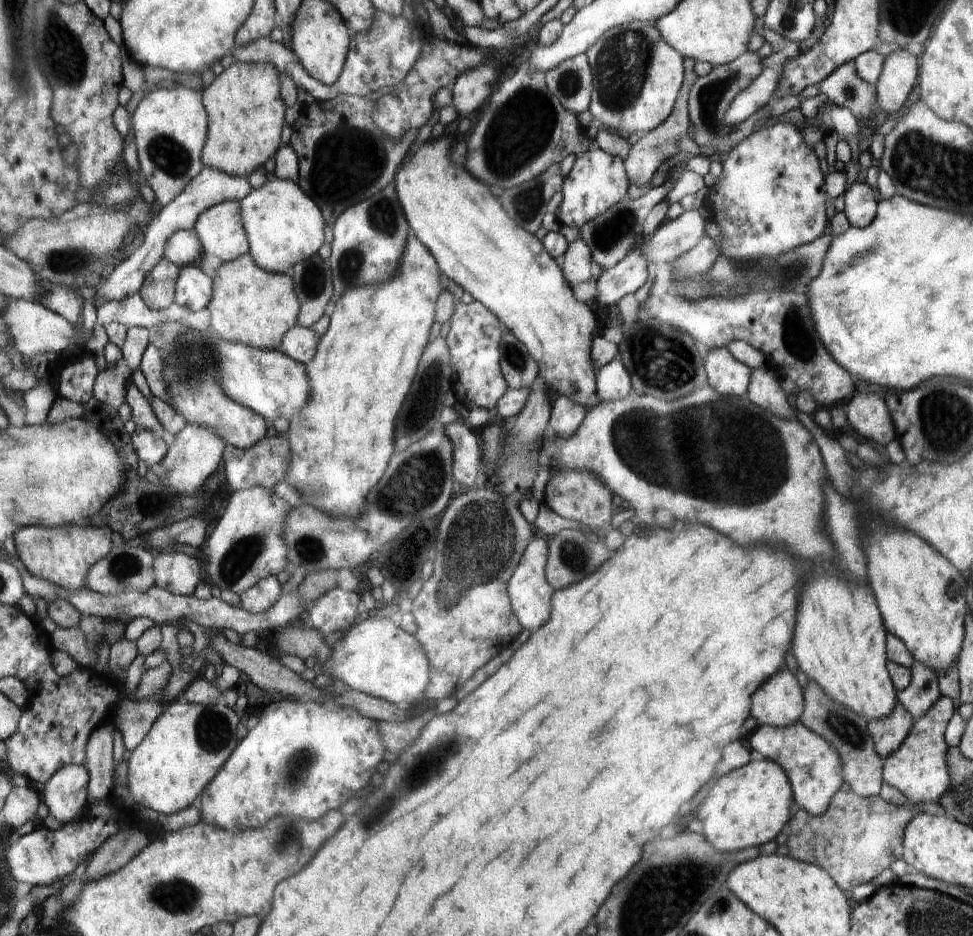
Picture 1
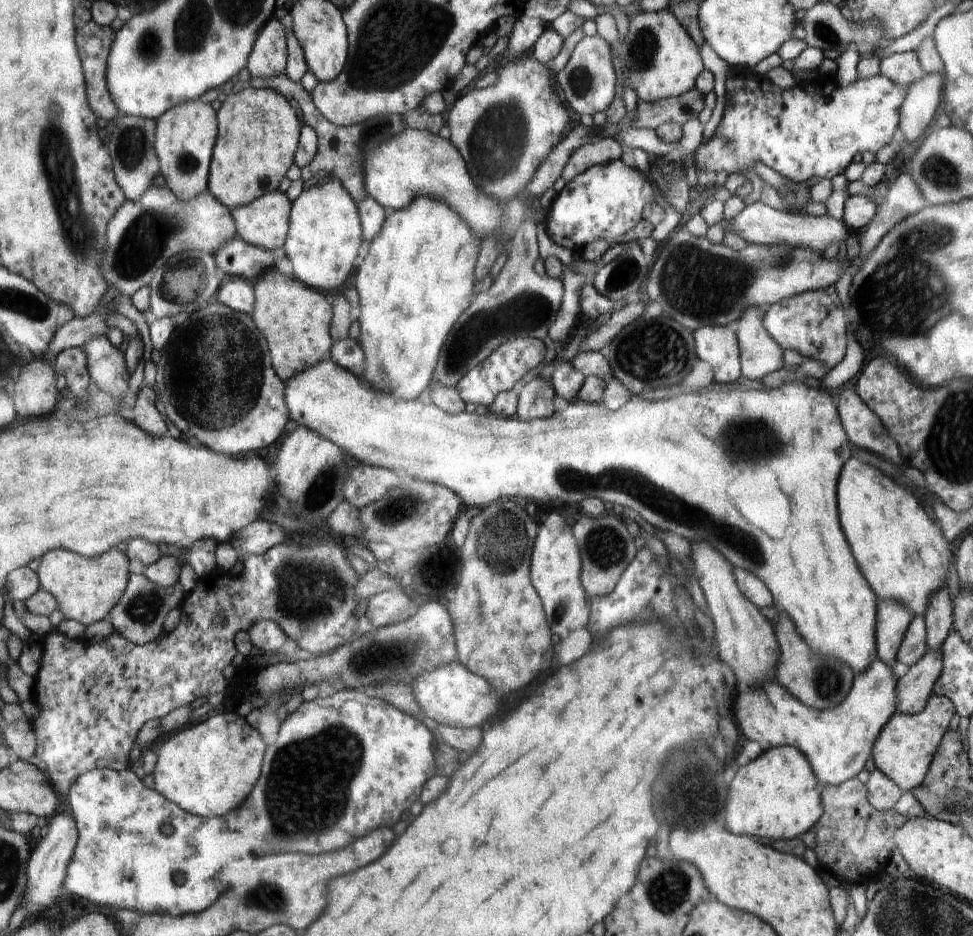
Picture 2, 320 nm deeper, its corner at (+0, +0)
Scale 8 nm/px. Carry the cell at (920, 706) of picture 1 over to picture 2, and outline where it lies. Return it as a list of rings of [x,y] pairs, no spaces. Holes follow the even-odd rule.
[[[948,587],[930,596],[928,610],[923,616],[927,621],[927,646],[936,649],[946,640],[950,629],[953,628],[953,608]]]

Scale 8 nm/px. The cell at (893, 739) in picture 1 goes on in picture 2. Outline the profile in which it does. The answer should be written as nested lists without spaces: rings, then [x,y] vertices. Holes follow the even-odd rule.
[[[942,647],[929,649],[922,660],[909,666],[908,672],[898,680],[898,712],[913,715],[924,710],[930,696],[934,693],[936,681],[943,674]]]

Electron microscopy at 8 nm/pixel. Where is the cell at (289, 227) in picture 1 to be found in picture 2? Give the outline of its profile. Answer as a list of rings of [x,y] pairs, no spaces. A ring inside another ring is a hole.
[[[343,183],[311,184],[291,206],[291,228],[284,243],[294,268],[294,278],[313,289],[338,290],[352,274],[354,258],[363,242],[363,220],[355,199]]]

